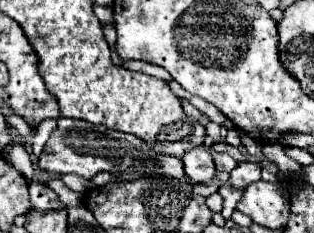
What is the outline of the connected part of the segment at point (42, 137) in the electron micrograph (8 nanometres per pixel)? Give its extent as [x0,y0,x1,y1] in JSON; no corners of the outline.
[32,119,57,158]

